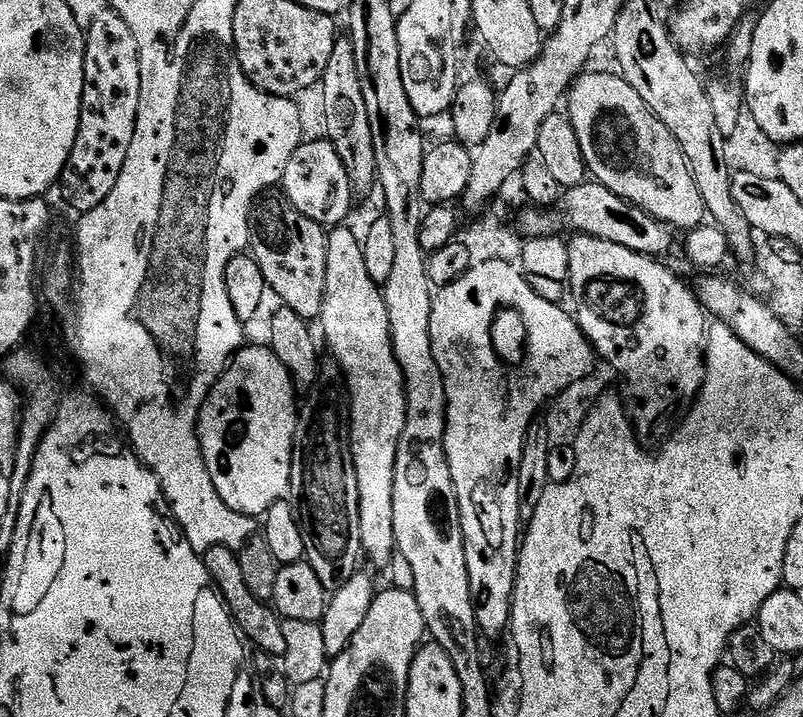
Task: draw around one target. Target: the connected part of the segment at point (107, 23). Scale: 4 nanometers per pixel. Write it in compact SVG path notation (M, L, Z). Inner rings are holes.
M106 10L94 18L86 30L84 41L84 93L78 138L74 150L58 181L70 207L76 214L102 206L110 190L118 186L118 174L126 166L130 142L134 142L134 126L138 118L138 98L142 94L142 66L138 58L138 42L134 42L128 21L114 11Z

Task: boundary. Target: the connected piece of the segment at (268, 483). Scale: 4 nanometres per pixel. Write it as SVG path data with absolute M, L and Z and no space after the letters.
M245 346L232 357L202 406L198 429L200 449L206 470L210 470L210 478L214 478L214 490L218 490L222 502L226 502L230 510L253 518L263 517L275 503L289 495L292 487L292 439L296 436L298 419L297 385L271 347L263 347Z

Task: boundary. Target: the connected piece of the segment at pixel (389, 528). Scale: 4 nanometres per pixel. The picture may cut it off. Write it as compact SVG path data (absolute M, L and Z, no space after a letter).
M336 226L328 232L328 249L326 250L326 290L324 301L320 311L318 327L324 331L324 340L328 343L331 359L340 365L341 372L348 386L348 422L352 425L352 461L354 462L354 474L358 474L358 530L360 531L360 546L363 555L372 564L384 568L391 562L392 556L397 555L396 539L394 538L394 466L398 458L398 442L402 438L402 430L406 426L406 390L404 389L404 375L400 369L400 363L396 357L396 348L392 345L392 331L390 330L390 314L386 310L386 302L381 285L374 283L370 274L366 271L366 258L364 257L364 246L359 235L348 229L348 226Z

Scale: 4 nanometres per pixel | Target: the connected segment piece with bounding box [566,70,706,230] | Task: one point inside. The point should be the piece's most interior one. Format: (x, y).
(627, 148)

